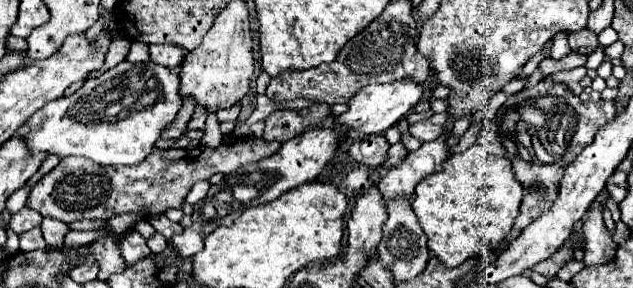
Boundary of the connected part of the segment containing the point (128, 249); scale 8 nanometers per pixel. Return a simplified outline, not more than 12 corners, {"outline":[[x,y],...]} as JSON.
{"outline":[[138,233],[122,237],[126,267],[150,257],[146,239]]}

